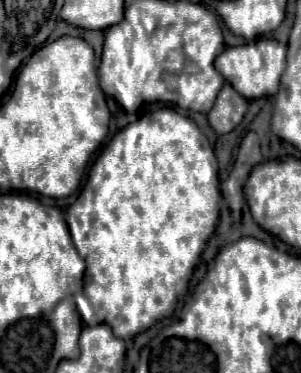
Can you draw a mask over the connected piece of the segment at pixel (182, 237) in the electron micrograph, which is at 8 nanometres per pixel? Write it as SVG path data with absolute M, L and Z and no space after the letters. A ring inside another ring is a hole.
M162 107L126 125L104 147L90 169L88 183L68 211L78 221L80 231L90 231L84 295L92 303L98 319L110 325L120 339L132 339L150 329L156 321L174 311L218 223L220 181L204 151L202 131L190 117L170 107Z

